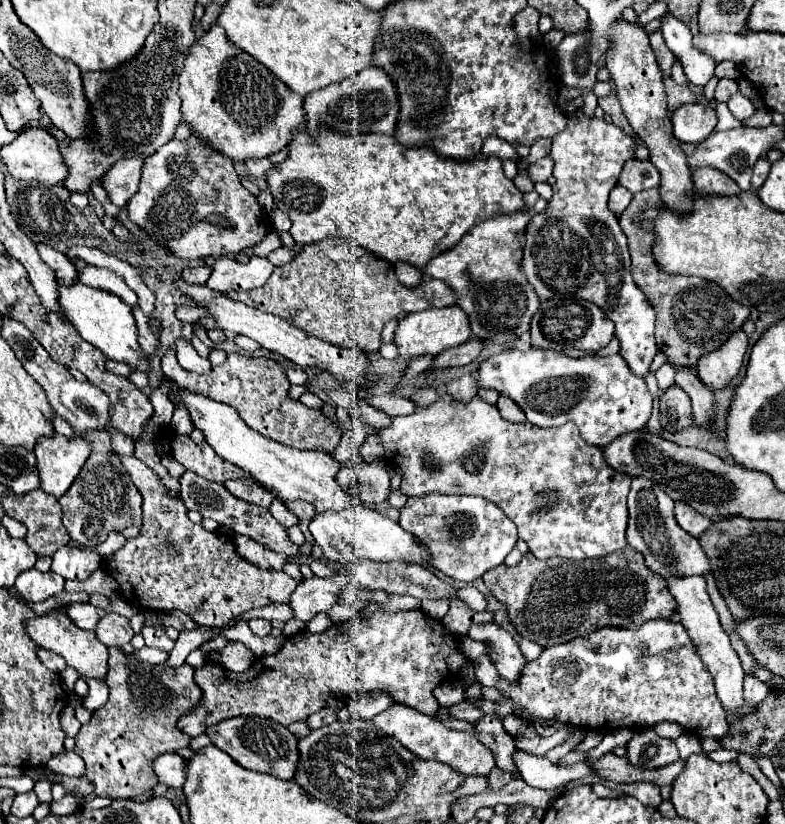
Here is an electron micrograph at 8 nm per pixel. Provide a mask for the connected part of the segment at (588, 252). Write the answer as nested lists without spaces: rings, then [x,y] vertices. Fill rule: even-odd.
[[[580,111],[576,117],[568,117],[568,125],[562,133],[558,133],[552,139],[552,159],[554,159],[554,195],[548,201],[548,207],[534,215],[526,227],[526,247],[524,247],[524,259],[522,269],[534,285],[536,293],[542,299],[550,297],[580,297],[586,301],[592,301],[598,305],[610,321],[616,325],[616,339],[620,341],[620,355],[628,361],[630,369],[638,375],[646,375],[650,371],[650,363],[654,355],[658,353],[656,341],[654,341],[654,323],[656,323],[656,311],[650,305],[648,297],[636,287],[632,273],[630,273],[630,253],[628,253],[628,239],[624,231],[618,225],[618,217],[606,207],[610,189],[618,183],[618,175],[628,159],[634,157],[634,145],[638,141],[626,135],[620,127],[614,123],[608,123],[604,119],[588,119]]]

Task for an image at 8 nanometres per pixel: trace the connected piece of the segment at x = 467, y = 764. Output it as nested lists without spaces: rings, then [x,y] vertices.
[[[394,703],[388,709],[384,709],[382,713],[378,713],[372,721],[374,721],[374,725],[378,725],[378,729],[382,729],[384,733],[390,733],[390,737],[402,741],[402,745],[406,745],[406,749],[410,749],[414,755],[418,755],[422,759],[446,763],[454,771],[486,777],[486,773],[490,773],[490,769],[496,765],[490,749],[486,749],[486,745],[482,745],[476,737],[470,737],[470,733],[450,731],[442,723],[438,723],[438,719],[428,717],[420,711],[414,711],[408,705]]]

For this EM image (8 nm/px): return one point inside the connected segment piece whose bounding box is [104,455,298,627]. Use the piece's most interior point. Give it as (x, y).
(173, 565)

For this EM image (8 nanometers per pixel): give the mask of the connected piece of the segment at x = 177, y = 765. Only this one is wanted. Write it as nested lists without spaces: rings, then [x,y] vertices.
[[[162,753],[152,761],[152,771],[156,773],[158,781],[168,787],[182,787],[184,785],[184,771],[186,759],[178,757],[176,753]]]

